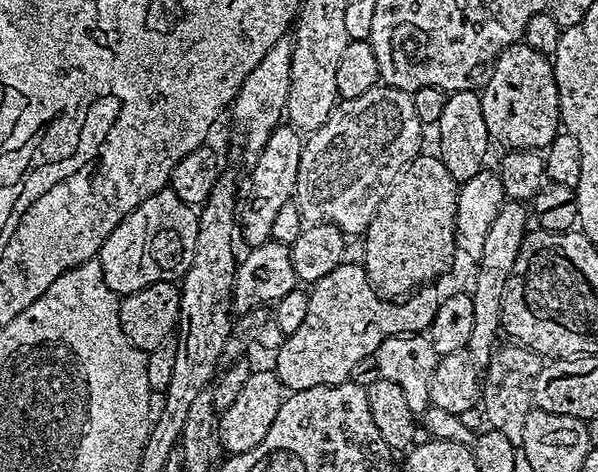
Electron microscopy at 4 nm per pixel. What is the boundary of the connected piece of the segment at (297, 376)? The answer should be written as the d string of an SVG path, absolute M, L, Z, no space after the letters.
M337 263L309 288L312 289L308 301L303 301L299 326L283 337L274 352L274 374L292 392L345 383L351 377L348 375L352 367L367 356L369 359L382 341L391 336L423 333L436 313L436 304L424 296L416 296L420 294L409 295L399 302L381 298L368 283L359 263Z

